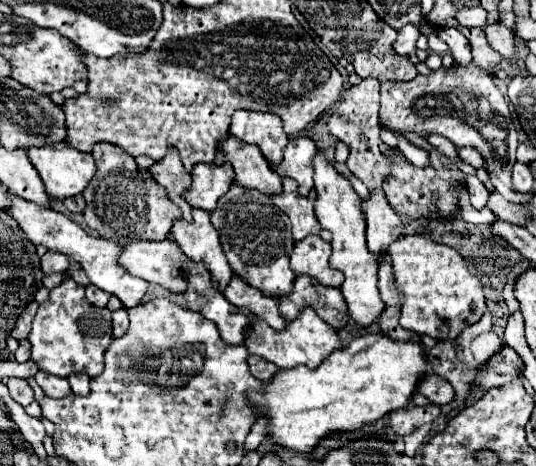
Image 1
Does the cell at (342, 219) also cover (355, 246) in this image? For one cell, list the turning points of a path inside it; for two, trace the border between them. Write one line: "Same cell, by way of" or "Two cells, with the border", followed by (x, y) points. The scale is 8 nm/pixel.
Same cell, by way of (344, 233)

